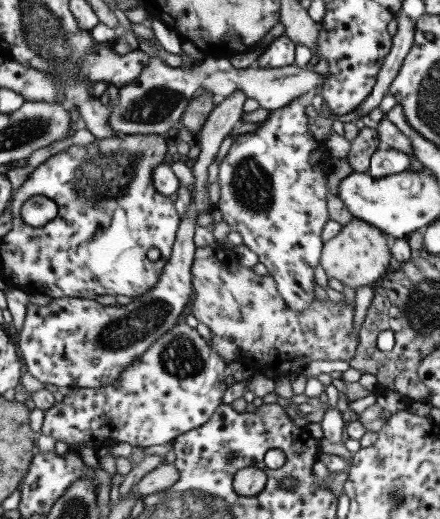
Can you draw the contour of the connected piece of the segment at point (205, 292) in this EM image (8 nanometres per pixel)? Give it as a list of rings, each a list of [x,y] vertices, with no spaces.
[[[220,245],[196,247],[191,268],[194,290],[192,314],[198,322],[203,322],[211,329],[212,340],[209,344],[216,353],[224,357],[227,366],[238,359],[252,369],[252,374],[262,374],[275,380],[283,375],[301,373],[301,369],[312,360],[350,361],[354,358],[359,343],[358,333],[353,328],[355,305],[347,304],[344,300],[338,304],[329,299],[321,302],[316,298],[308,309],[296,314],[280,296],[276,280],[272,276],[259,276],[252,268],[242,266],[236,254],[234,262],[231,262],[230,256],[232,254]]]

